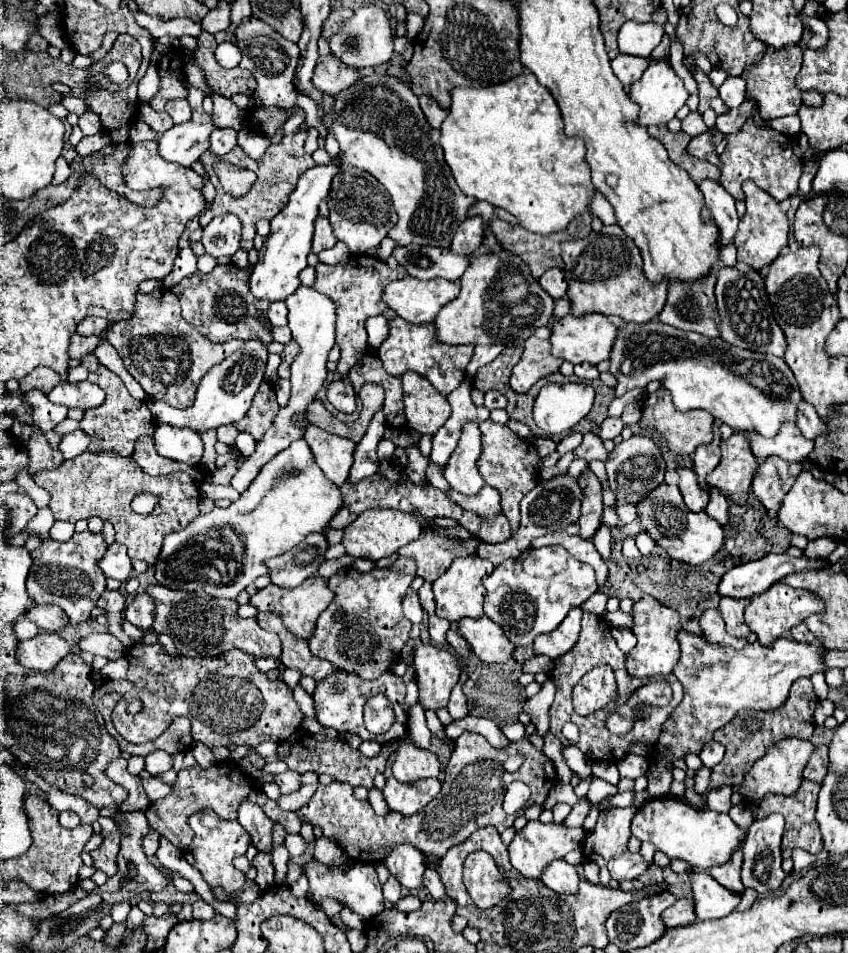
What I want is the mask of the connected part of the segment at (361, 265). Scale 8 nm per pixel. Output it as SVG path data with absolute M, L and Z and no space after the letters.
M353 254L345 264L335 264L335 266L327 266L327 264L317 264L315 266L315 284L311 288L317 290L325 290L327 296L335 302L337 306L337 332L335 332L335 344L341 348L341 358L337 364L337 370L342 375L339 381L335 381L327 386L328 401L335 406L335 410L345 412L345 414L353 414L356 409L356 394L353 386L348 379L348 372L353 364L357 364L365 350L367 350L367 332L365 332L365 320L369 316L377 316L383 314L383 288L393 282L403 278L407 272L401 270L401 266L397 266L395 270L389 268L383 260L369 256L369 254Z

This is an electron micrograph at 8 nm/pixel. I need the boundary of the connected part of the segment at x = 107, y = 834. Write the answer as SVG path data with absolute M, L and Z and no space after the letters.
M99 816L99 826L103 832L103 844L91 852L95 870L105 872L109 878L117 872L117 852L119 852L119 830L111 818Z

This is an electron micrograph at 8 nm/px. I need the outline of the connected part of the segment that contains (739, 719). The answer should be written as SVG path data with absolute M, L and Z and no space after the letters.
M799 678L789 692L789 698L785 702L785 706L781 706L779 710L771 710L771 712L741 712L731 720L731 726L725 726L721 730L715 732L715 740L719 740L725 746L725 758L711 770L711 782L709 782L709 790L713 788L721 788L721 786L739 786L743 782L743 776L751 770L753 762L759 760L765 750L779 742L781 738L787 736L797 736L801 740L809 740L813 736L815 724L813 724L813 710L817 706L817 696L813 692L811 680L809 678Z

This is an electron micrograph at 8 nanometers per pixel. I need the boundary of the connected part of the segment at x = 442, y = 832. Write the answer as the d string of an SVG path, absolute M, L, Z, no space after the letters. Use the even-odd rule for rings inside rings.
M465 732L455 740L453 754L445 766L441 794L431 800L431 804L427 804L423 812L417 812L413 816L403 816L397 812L377 816L367 800L361 802L353 796L351 784L335 780L327 786L319 784L309 804L295 810L295 814L301 822L319 826L323 830L323 836L337 838L337 844L353 862L381 862L391 844L411 844L425 856L433 854L437 858L443 858L451 846L467 840L467 836L471 836L471 832L481 826L507 828L507 814L503 812L501 804L505 790L513 780L523 780L531 788L531 798L527 800L527 806L533 806L541 804L547 798L549 790L557 784L557 772L553 762L541 750L533 748L527 738L519 742L509 742L505 748L499 750L493 748L481 734ZM517 752L525 756L523 766L517 772L507 772L503 768L503 762Z

